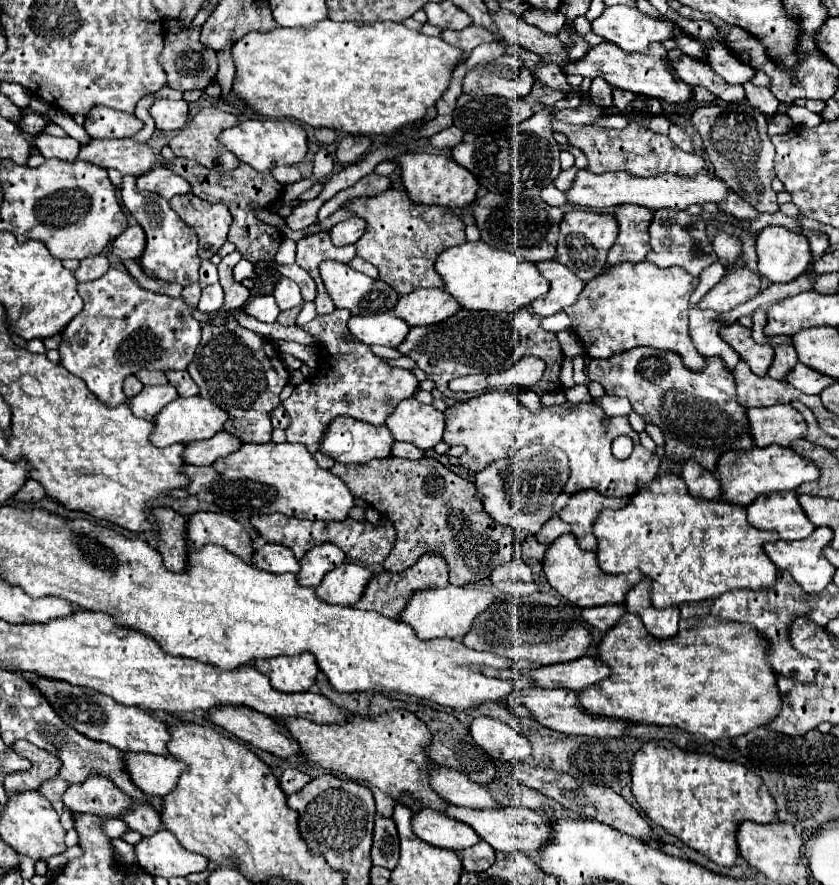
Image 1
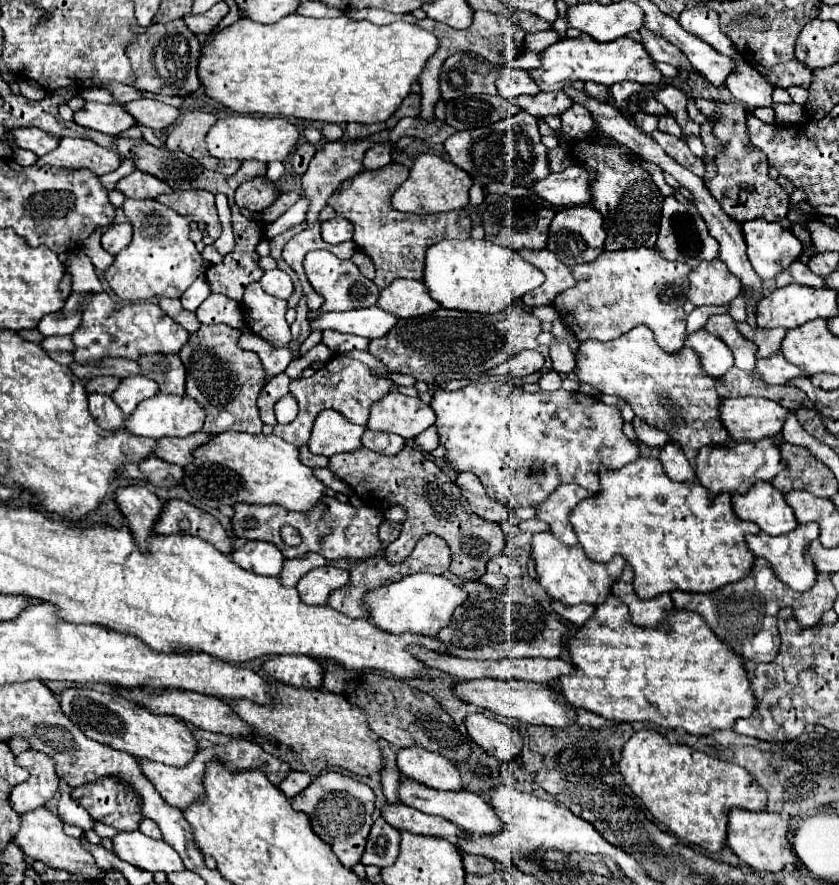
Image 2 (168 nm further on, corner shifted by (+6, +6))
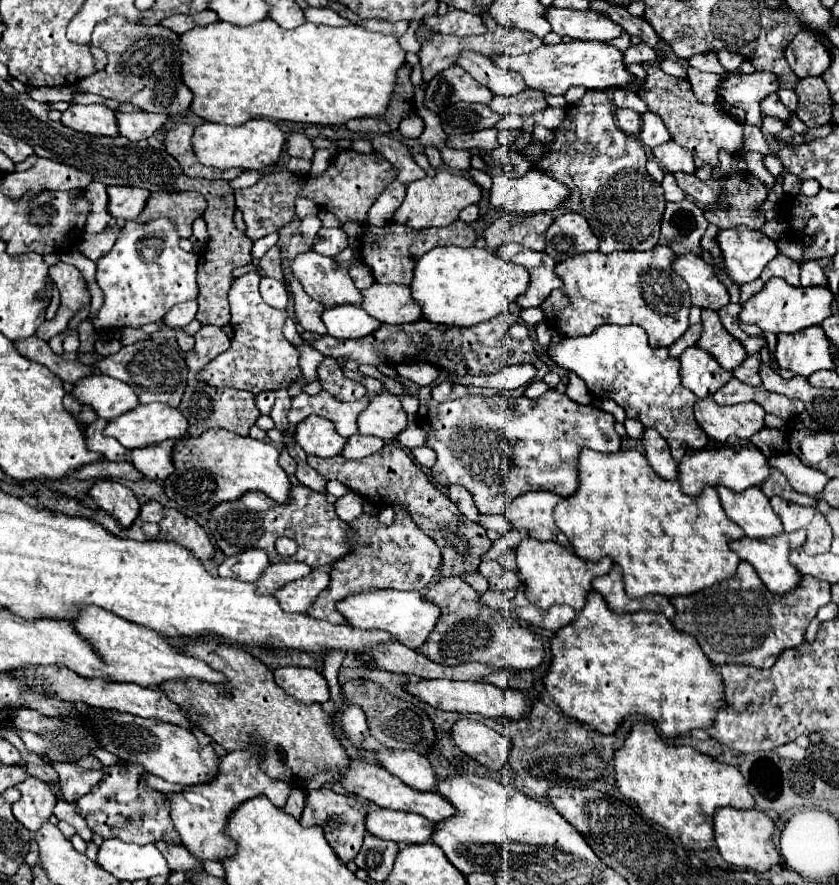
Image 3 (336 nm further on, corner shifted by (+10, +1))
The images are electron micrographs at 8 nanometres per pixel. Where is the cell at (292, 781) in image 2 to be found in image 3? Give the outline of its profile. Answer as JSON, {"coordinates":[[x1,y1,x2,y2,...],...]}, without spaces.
{"coordinates":[[293,789,291,795,289,795,289,799,287,799,285,811,287,811,291,817,299,819,301,813,303,813,303,805,305,805,305,793,299,791,299,789]]}

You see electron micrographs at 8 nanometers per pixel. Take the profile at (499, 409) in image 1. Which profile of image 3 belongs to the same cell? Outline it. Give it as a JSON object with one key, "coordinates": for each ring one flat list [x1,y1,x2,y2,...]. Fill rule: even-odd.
{"coordinates":[[421,387,419,393,417,393,417,399,419,399,417,425,427,433,427,441,425,441,425,443,437,453,437,463,435,463,435,467,431,469,433,479,435,479,437,483,441,483,441,485,453,485,453,483,463,485,463,487,471,493,471,497,473,497,473,501,475,501,475,505,477,505,477,509,479,509,479,513,487,513,487,515,505,513,505,507,507,507,509,499,513,499,513,497,517,497,517,495,523,495,523,493,527,493,527,491,551,491,551,493,557,493,557,495,561,495,561,497,569,497,569,495,575,493,577,483,579,483,579,481,577,481,577,459,579,459,579,453,581,453,583,447,593,447,593,449,597,449,597,451,601,451,601,453,617,453,617,451,621,449,621,437,615,433,615,429,613,429,615,419,611,419,609,413,605,413,605,411,593,407,593,405,579,405,579,403,571,401,565,393,557,393,557,391,553,391,553,389,549,389,547,393,543,393,543,395,537,397,537,399,529,399,529,397,525,397,525,395,521,395,521,397,507,397,507,395,493,395,493,397,465,395,465,397,455,399,455,401,443,401,443,403,439,403,439,401,435,401,435,399,431,397,431,387],[503,439,507,439,509,447,503,447]]}

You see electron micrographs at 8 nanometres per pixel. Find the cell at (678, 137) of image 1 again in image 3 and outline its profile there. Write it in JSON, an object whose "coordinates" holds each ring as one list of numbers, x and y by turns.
{"coordinates":[[647,111,641,115,643,117,643,123,641,123,641,131,639,131,639,139,643,145,647,147,655,147,655,145,661,145,661,143,667,143,671,139,663,119,659,119,655,113]]}

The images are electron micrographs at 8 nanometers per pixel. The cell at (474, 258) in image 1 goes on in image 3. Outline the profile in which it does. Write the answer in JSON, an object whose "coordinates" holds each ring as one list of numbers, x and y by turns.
{"coordinates":[[435,247,425,253,413,271,411,295,419,303,423,319,441,325,473,327,503,313,527,289,529,275,525,267,499,259,499,255,477,247]]}

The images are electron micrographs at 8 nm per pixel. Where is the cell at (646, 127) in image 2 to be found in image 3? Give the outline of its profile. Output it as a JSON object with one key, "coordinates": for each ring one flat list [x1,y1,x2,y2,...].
{"coordinates":[[617,109,615,111,615,121,617,121,619,129,625,131,627,135,633,135,633,137,639,135,639,119,641,119,641,115,631,109]]}

